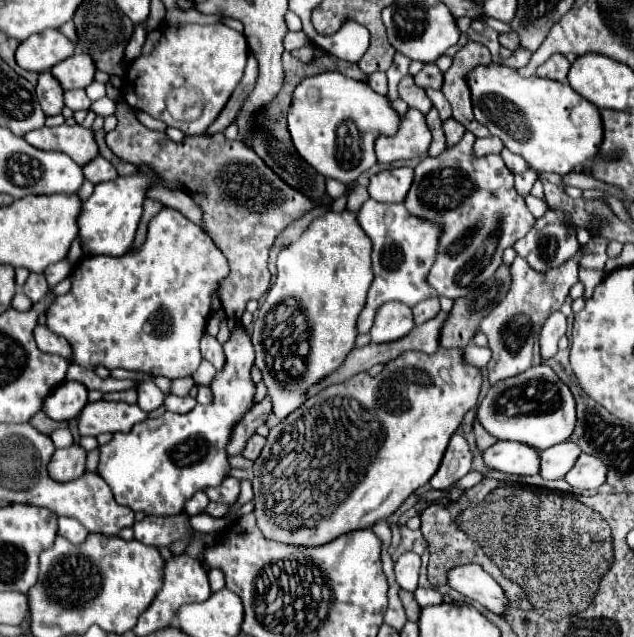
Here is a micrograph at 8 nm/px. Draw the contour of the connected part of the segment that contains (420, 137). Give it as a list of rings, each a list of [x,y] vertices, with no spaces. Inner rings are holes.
[[[408,109],[406,115],[400,115],[400,127],[394,135],[382,135],[376,139],[374,143],[374,151],[376,151],[376,159],[378,163],[394,163],[400,159],[414,159],[414,157],[422,157],[426,155],[430,145],[430,129],[426,125],[426,119],[422,113],[418,113],[418,109]]]

